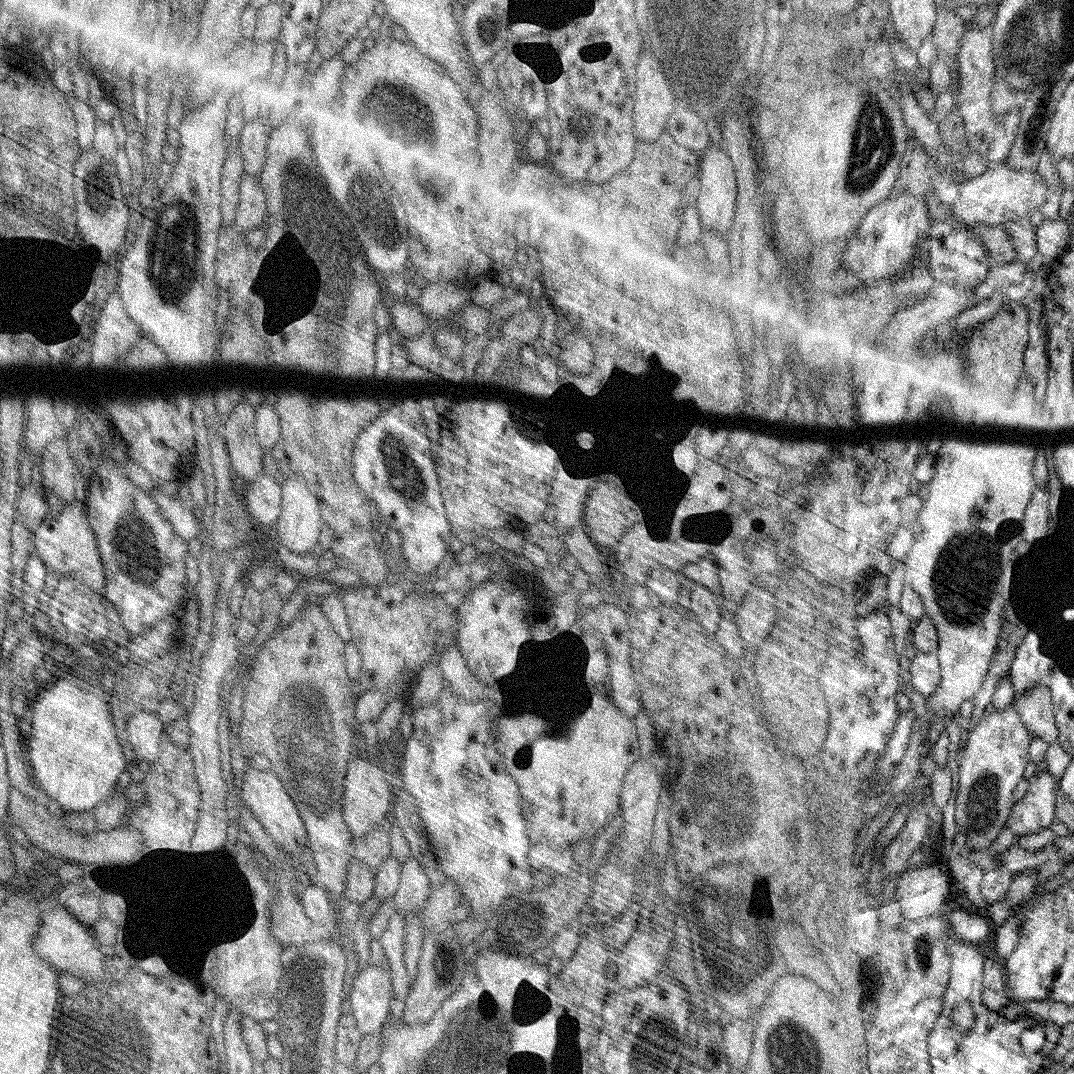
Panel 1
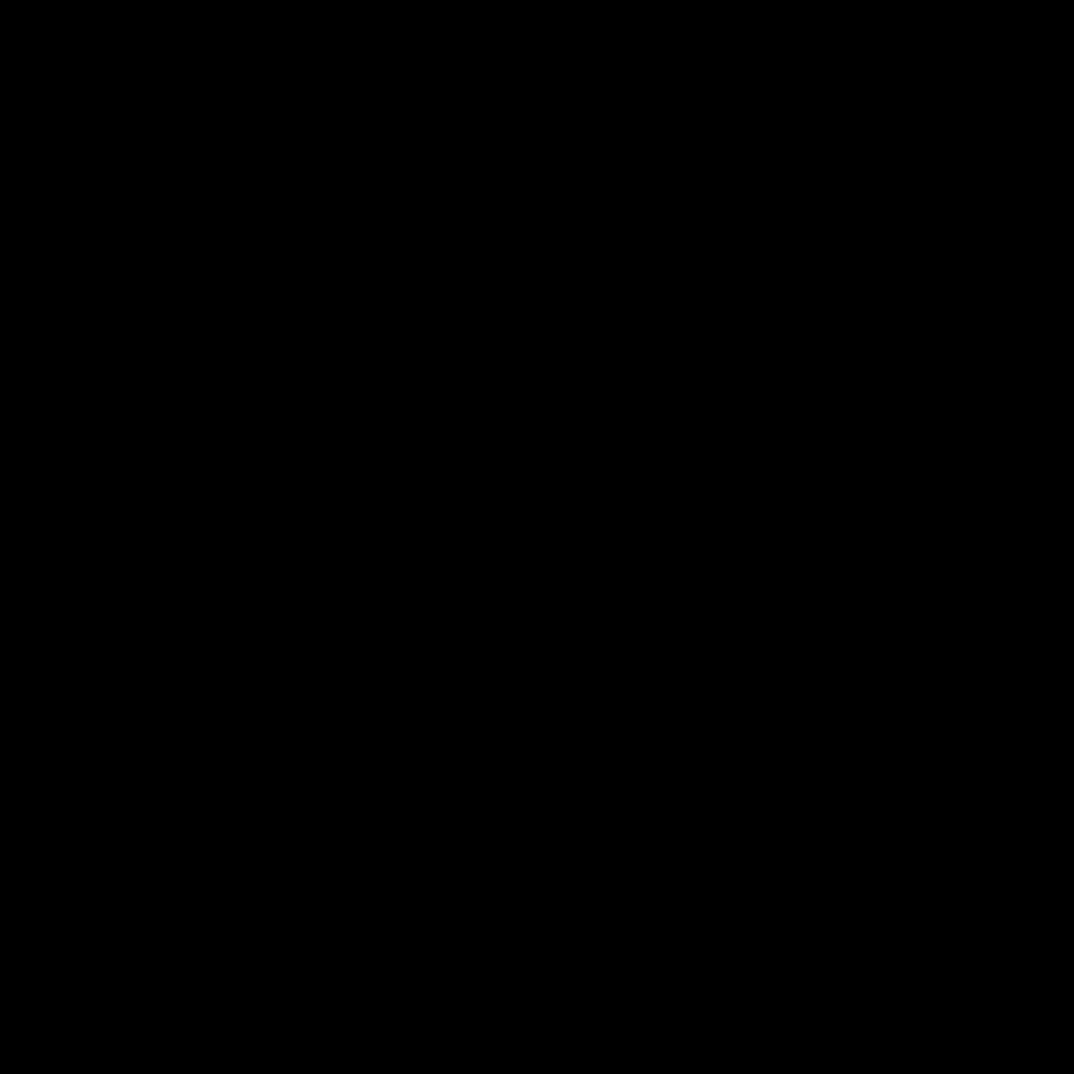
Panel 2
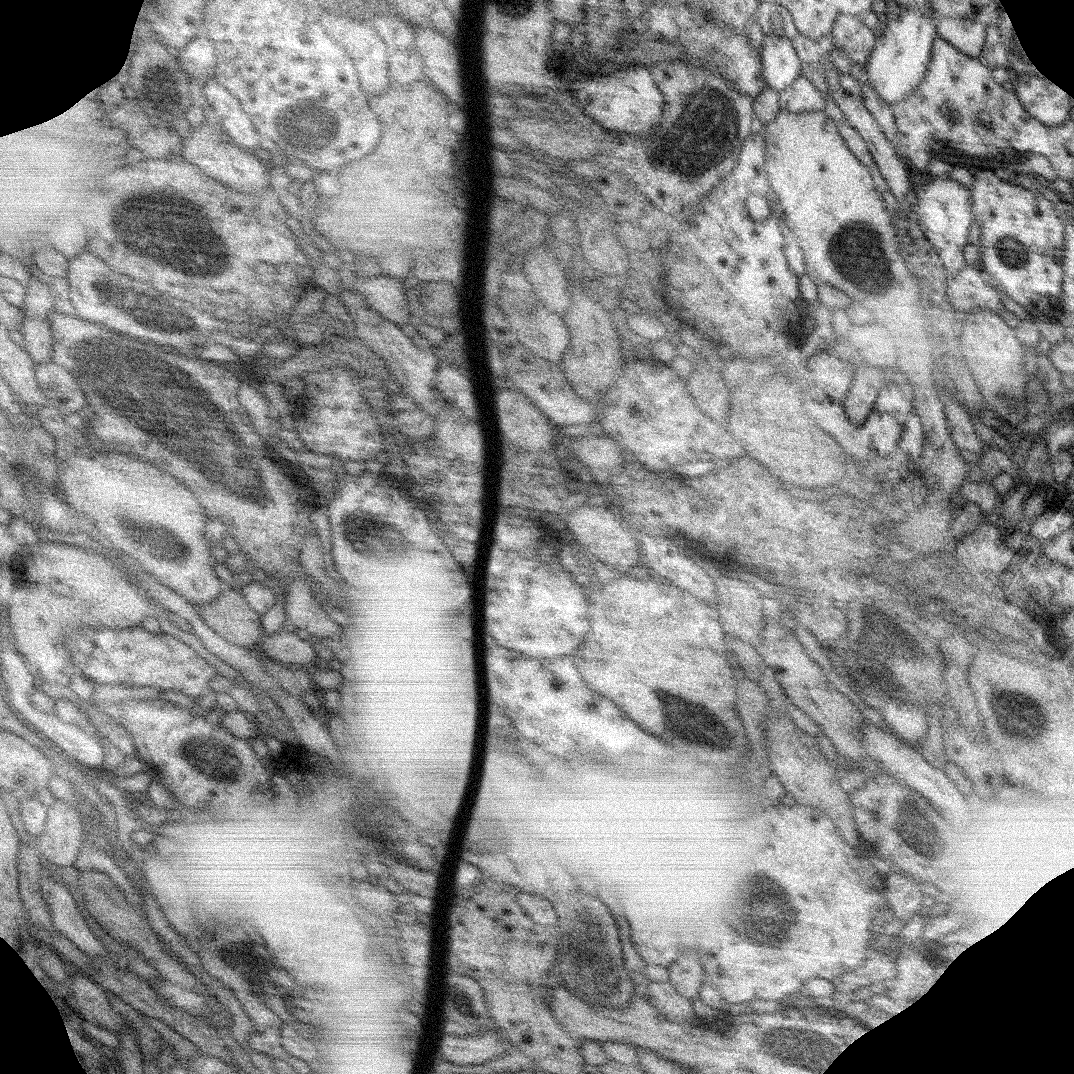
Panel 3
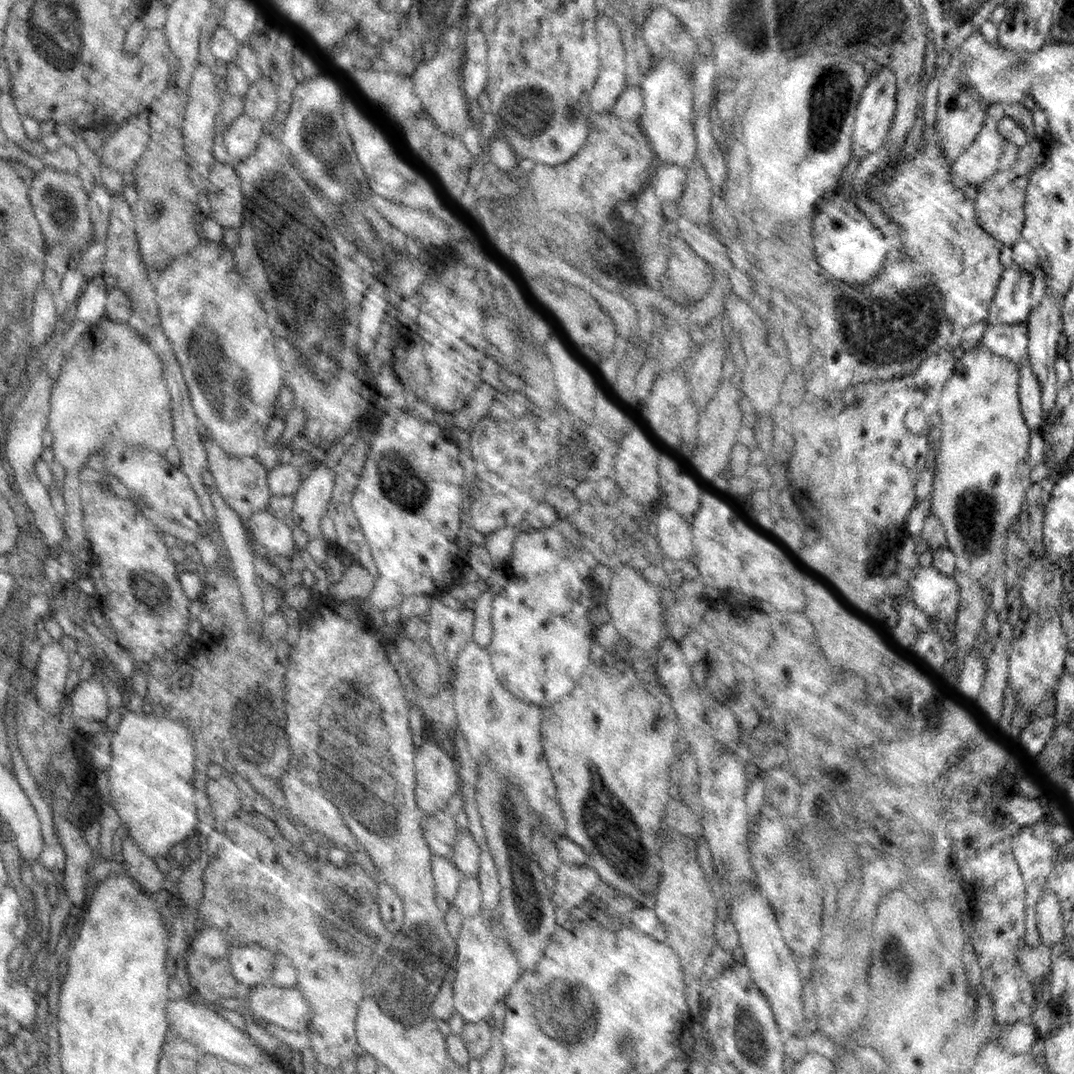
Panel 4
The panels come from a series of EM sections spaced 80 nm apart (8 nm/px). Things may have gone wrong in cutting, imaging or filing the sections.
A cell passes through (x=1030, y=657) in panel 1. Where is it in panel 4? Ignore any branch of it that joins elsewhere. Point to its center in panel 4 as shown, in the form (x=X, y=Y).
(x=1070, y=517)

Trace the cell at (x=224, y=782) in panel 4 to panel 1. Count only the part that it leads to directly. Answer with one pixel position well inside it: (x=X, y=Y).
(x=143, y=731)

